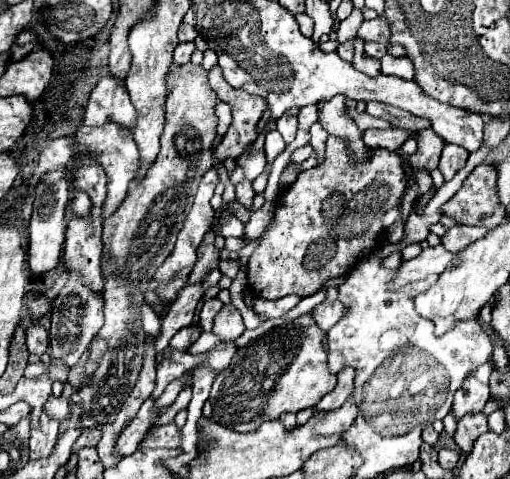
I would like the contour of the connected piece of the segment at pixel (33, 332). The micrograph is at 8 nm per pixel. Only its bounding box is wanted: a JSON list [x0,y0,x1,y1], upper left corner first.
[22,319,48,355]

